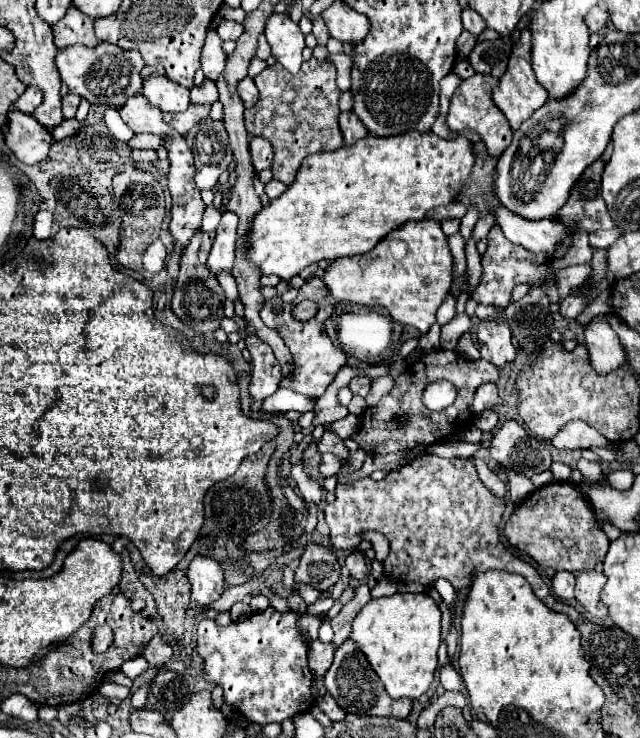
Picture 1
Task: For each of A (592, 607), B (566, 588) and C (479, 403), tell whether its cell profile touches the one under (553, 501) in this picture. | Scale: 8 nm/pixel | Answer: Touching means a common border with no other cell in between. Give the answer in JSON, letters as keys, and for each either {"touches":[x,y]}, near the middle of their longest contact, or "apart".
{"A":{"touches":[585,569]},"B":{"touches":[562,570]},"C":"apart"}

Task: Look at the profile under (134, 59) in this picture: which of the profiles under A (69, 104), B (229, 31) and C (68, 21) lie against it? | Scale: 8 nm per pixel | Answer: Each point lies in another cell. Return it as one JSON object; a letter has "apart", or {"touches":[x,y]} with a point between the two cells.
{"A":{"touches":[76,94]},"B":"apart","C":{"touches":[79,44]}}

